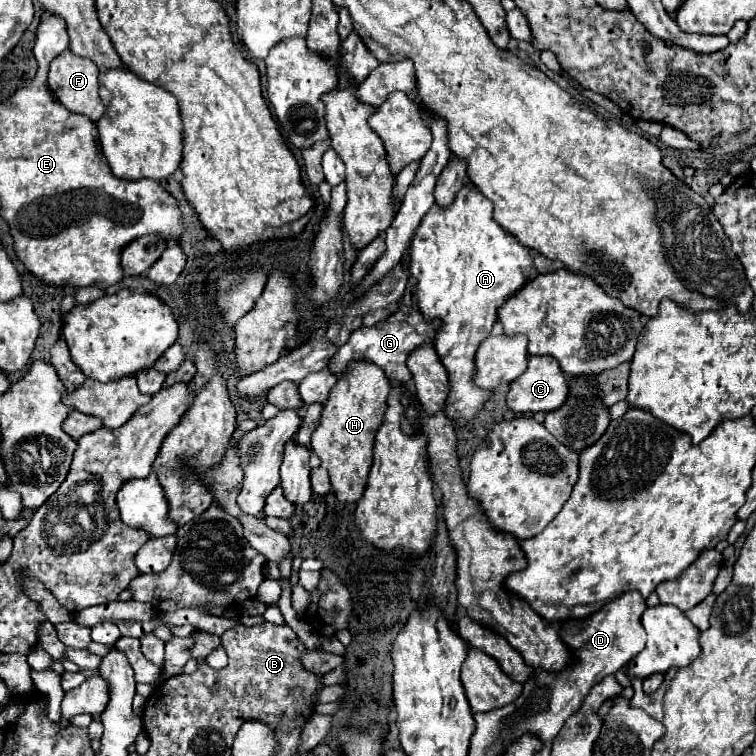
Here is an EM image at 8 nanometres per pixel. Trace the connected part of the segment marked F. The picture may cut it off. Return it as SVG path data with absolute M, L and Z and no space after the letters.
M65 50L59 54L49 68L49 88L57 96L61 104L65 104L75 114L85 114L93 122L97 122L103 116L103 106L99 98L99 70L93 60L75 56L71 50Z

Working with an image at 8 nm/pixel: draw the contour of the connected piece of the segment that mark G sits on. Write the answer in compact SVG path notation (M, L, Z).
M401 306L391 318L371 326L371 328L359 328L351 334L351 338L337 350L337 354L331 358L331 366L329 370L333 374L341 374L345 368L347 368L347 362L349 360L357 360L357 358L365 358L365 360L371 360L375 362L379 368L383 368L383 372L387 374L389 380L395 380L395 382L401 382L401 384L407 384L409 382L409 368L407 368L407 358L409 354L423 346L423 344L433 344L435 340L435 334L439 332L441 328L441 320L435 318L435 320L425 320L425 316L417 310L417 308L411 308L411 306Z

